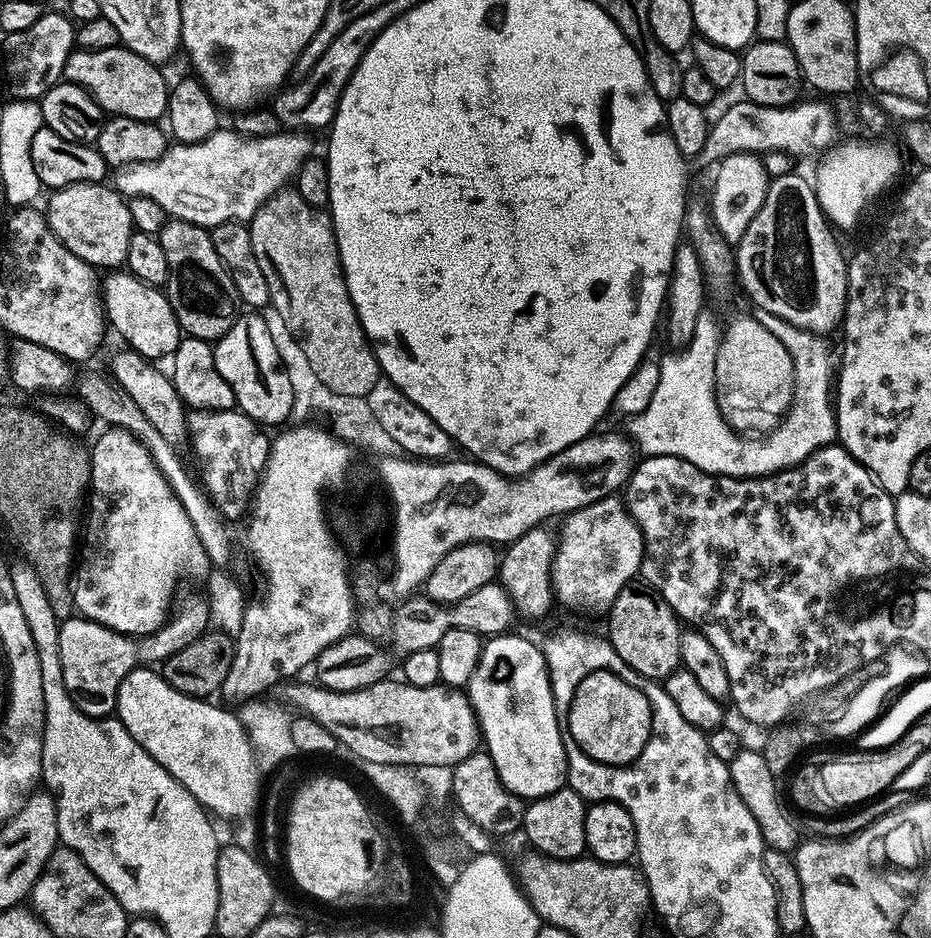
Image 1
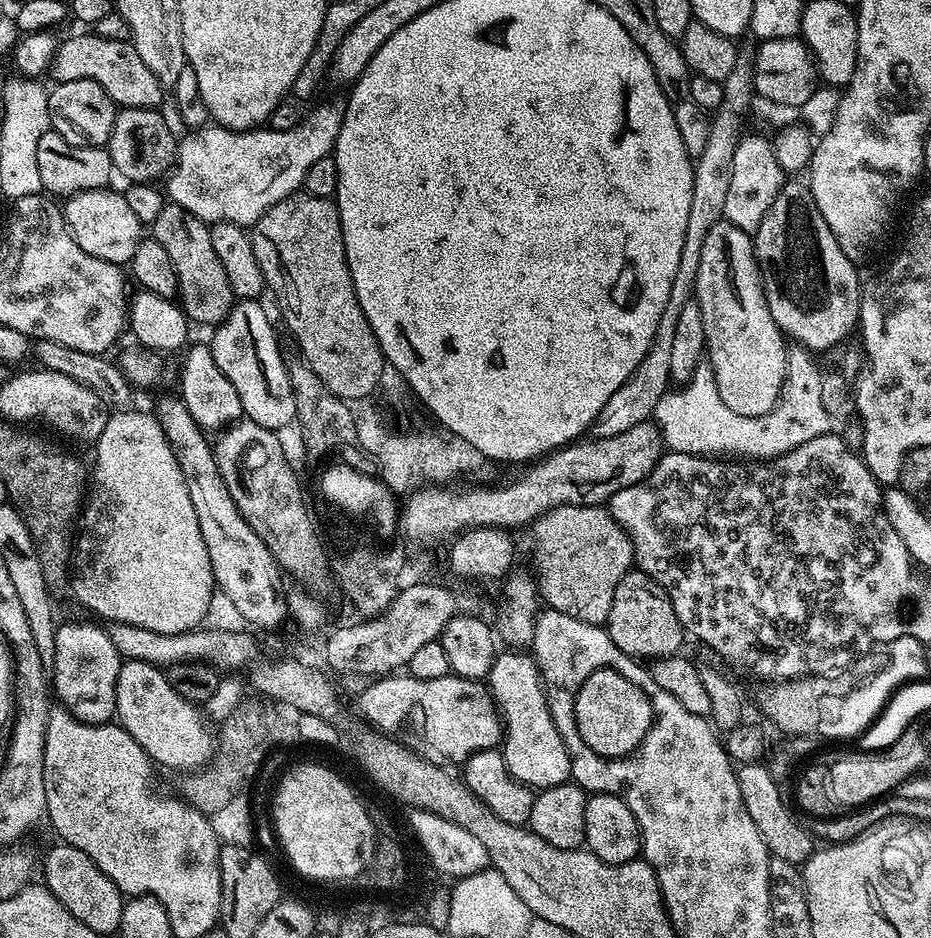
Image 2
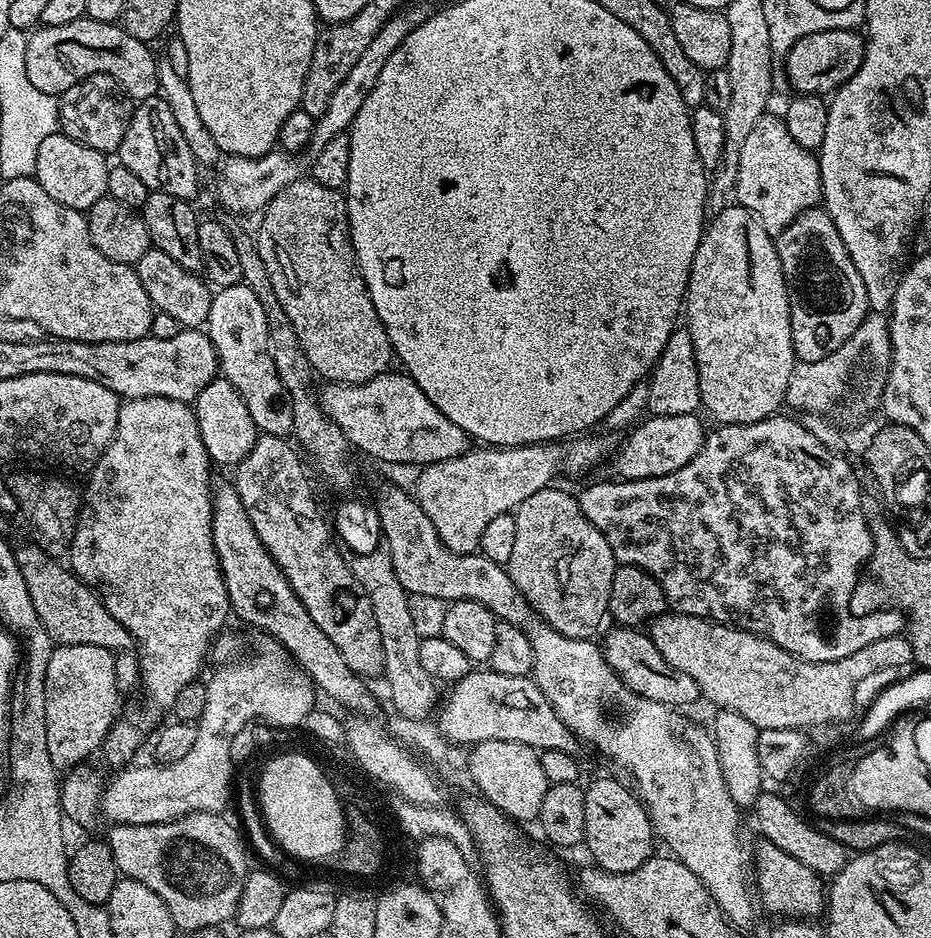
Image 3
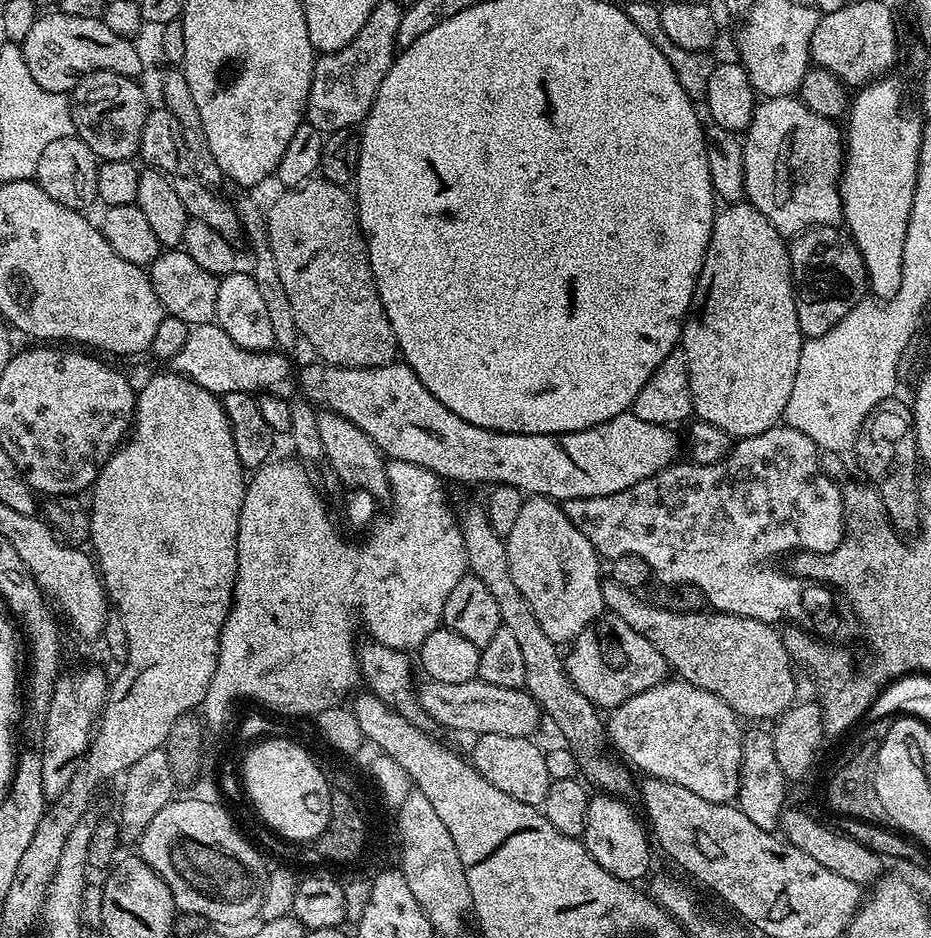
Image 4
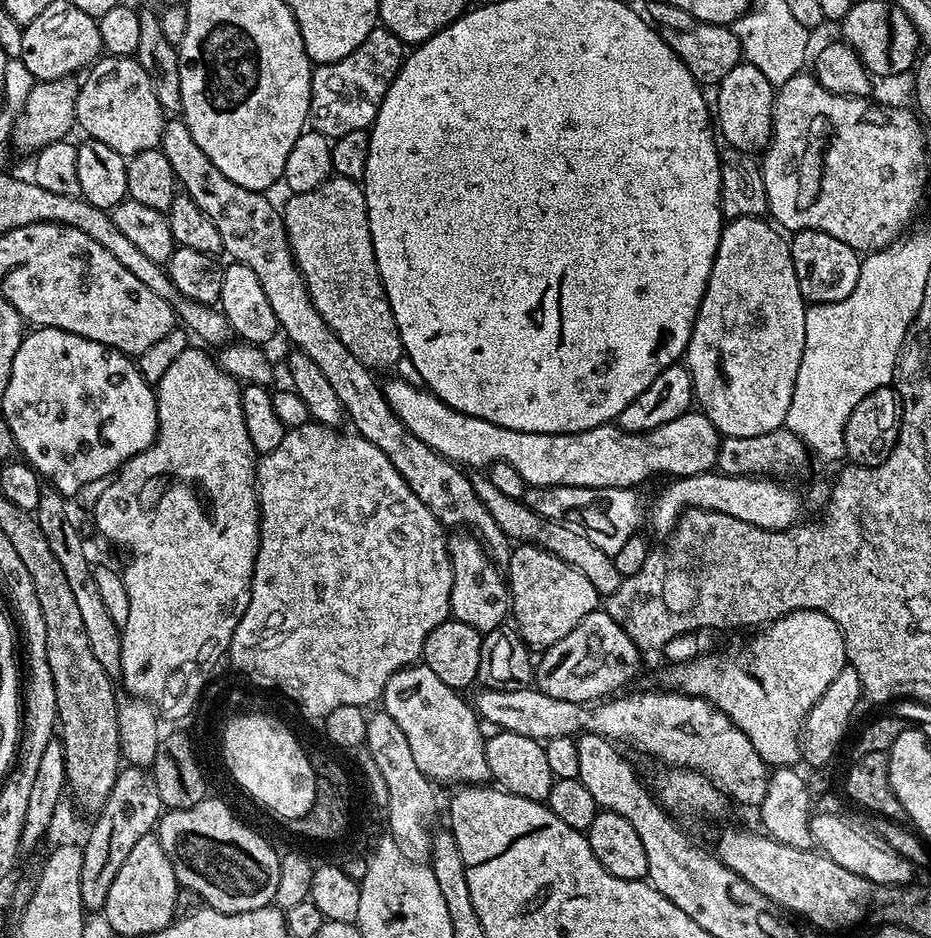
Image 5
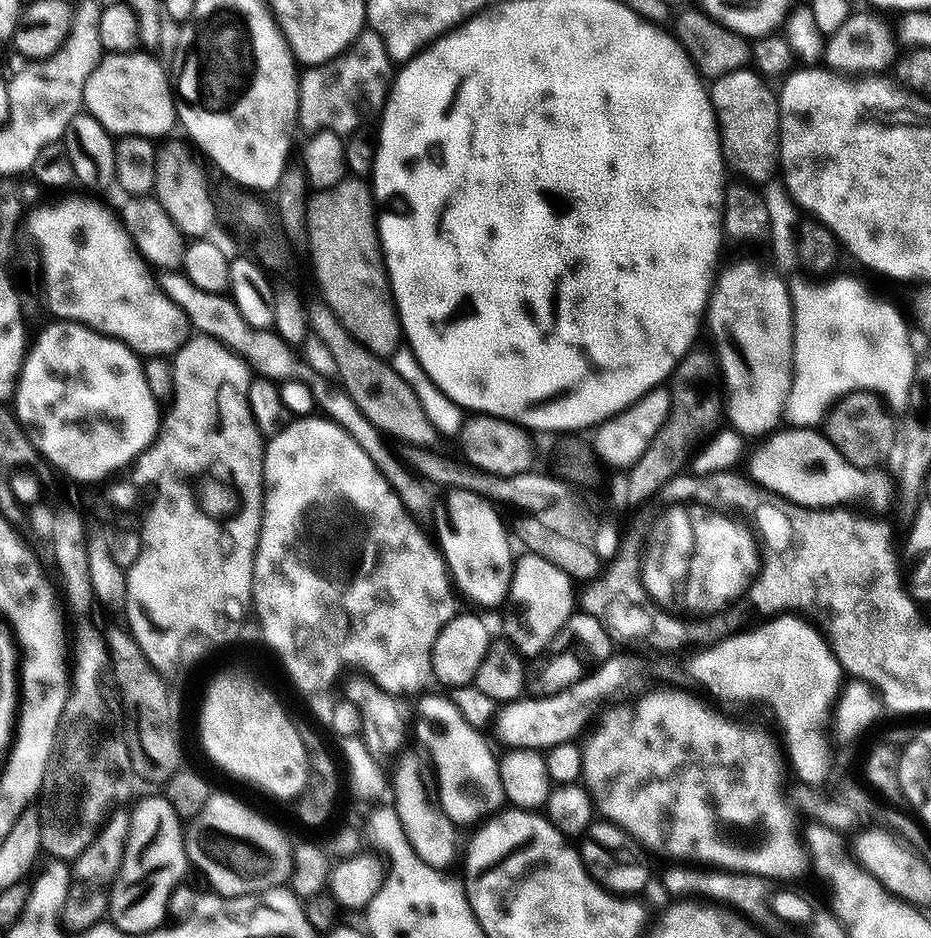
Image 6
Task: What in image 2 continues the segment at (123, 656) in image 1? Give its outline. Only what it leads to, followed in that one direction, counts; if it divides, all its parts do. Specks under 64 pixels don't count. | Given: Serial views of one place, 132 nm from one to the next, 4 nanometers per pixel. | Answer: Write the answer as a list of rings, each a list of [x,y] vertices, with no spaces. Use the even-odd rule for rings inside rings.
[[[64,624],[56,629],[50,684],[61,705],[83,724],[106,724],[116,715],[116,683],[122,658],[103,627]]]

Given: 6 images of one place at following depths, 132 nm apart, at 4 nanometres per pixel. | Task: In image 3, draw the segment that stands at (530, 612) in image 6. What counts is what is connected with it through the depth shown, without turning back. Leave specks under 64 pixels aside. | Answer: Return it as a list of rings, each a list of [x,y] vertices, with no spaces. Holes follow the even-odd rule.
[[[557,486],[530,494],[514,509],[518,522],[514,551],[507,564],[514,586],[518,586],[538,616],[558,634],[575,640],[595,637],[608,612],[610,582],[618,567],[610,542],[582,514],[575,495]]]

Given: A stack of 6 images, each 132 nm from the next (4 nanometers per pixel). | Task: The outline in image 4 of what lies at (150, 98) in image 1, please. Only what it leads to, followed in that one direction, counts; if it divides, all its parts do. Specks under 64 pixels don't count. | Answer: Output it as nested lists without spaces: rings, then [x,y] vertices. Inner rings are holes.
[[[59,10],[37,15],[22,47],[26,66],[30,66],[30,78],[34,78],[42,90],[51,92],[71,93],[80,79],[92,72],[121,72],[136,78],[143,70],[135,43],[114,34],[103,19],[74,18]]]

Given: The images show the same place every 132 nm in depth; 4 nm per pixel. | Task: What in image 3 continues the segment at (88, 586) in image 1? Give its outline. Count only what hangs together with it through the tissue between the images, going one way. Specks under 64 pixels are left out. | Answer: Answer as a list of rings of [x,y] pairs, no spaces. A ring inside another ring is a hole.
[[[151,396],[150,398],[138,398],[137,400],[124,400],[120,405],[120,417],[112,444],[102,454],[87,477],[88,489],[82,492],[82,507],[76,526],[76,534],[70,541],[72,548],[72,561],[70,567],[84,583],[95,588],[100,599],[103,600],[106,610],[130,630],[133,641],[138,645],[138,659],[140,661],[140,684],[142,692],[148,695],[148,700],[156,708],[171,709],[181,693],[182,688],[195,681],[204,668],[204,659],[210,656],[212,641],[220,635],[224,624],[230,617],[230,605],[228,602],[228,591],[224,585],[224,578],[220,574],[220,563],[216,557],[216,547],[212,541],[212,506],[214,503],[214,488],[208,483],[212,476],[208,473],[210,459],[208,450],[200,437],[200,427],[196,421],[195,411],[183,400],[171,400],[162,396]]]

